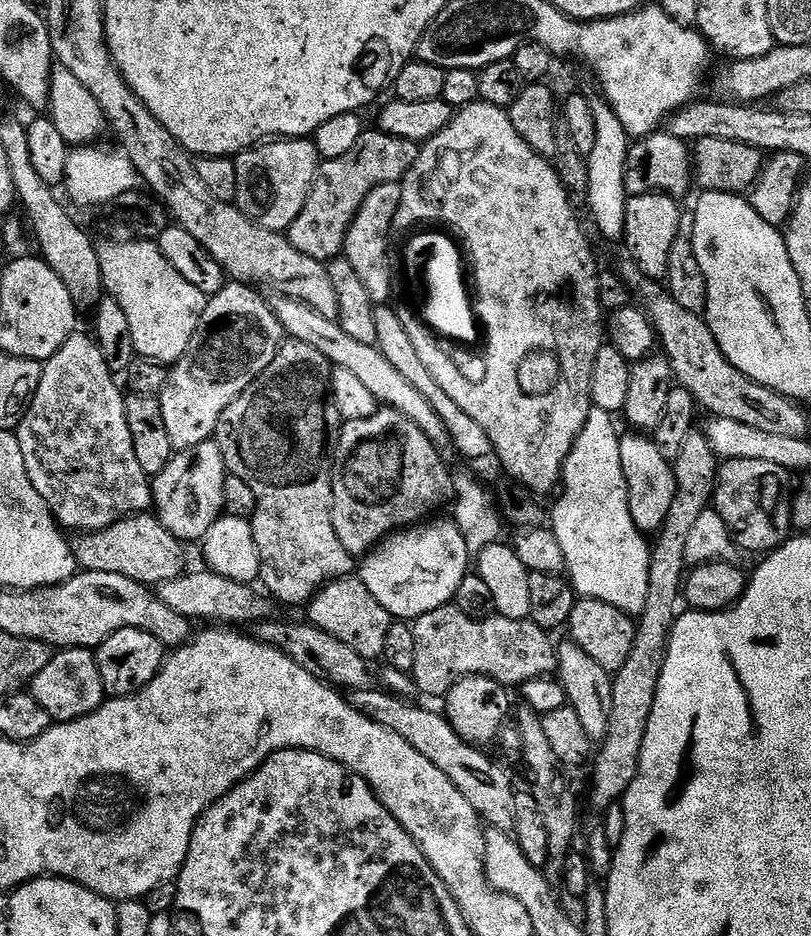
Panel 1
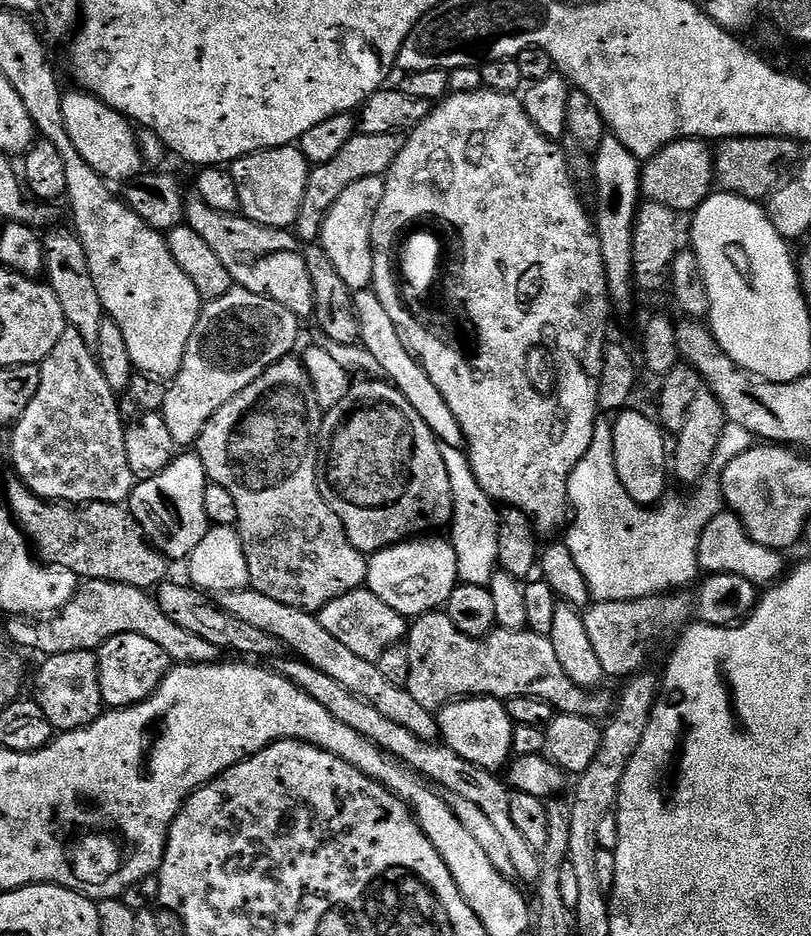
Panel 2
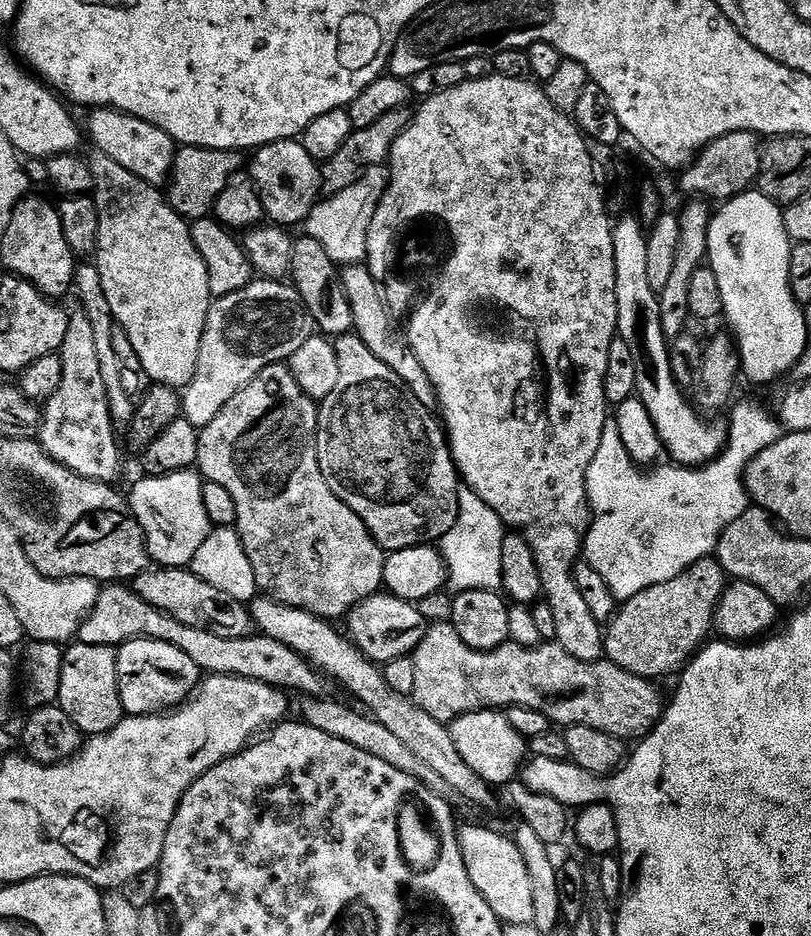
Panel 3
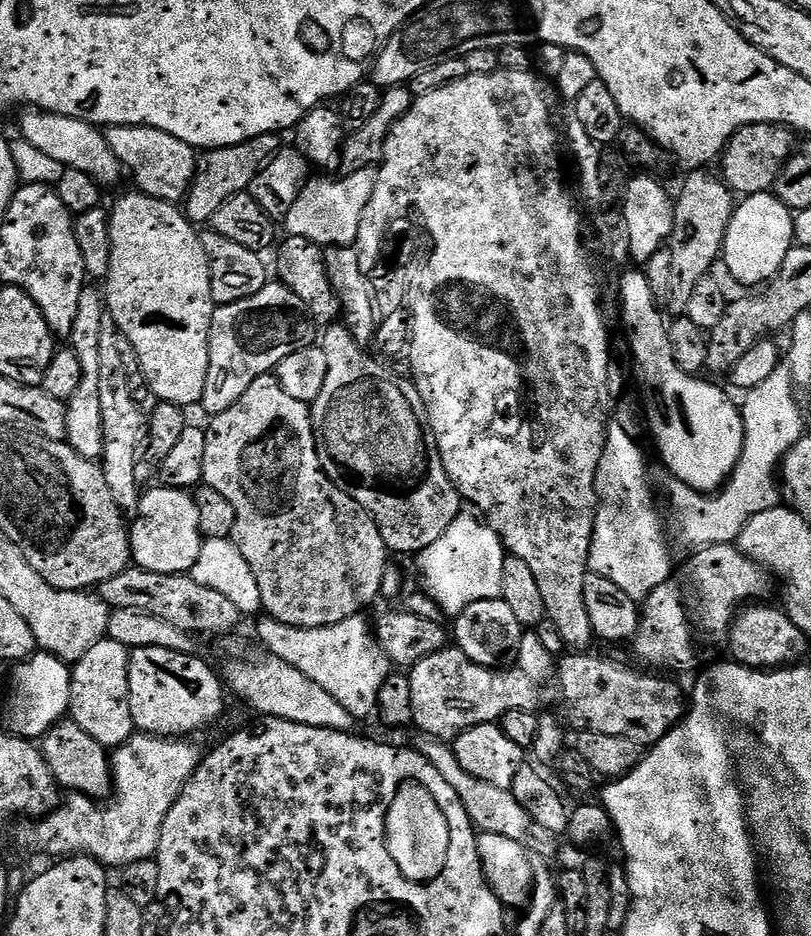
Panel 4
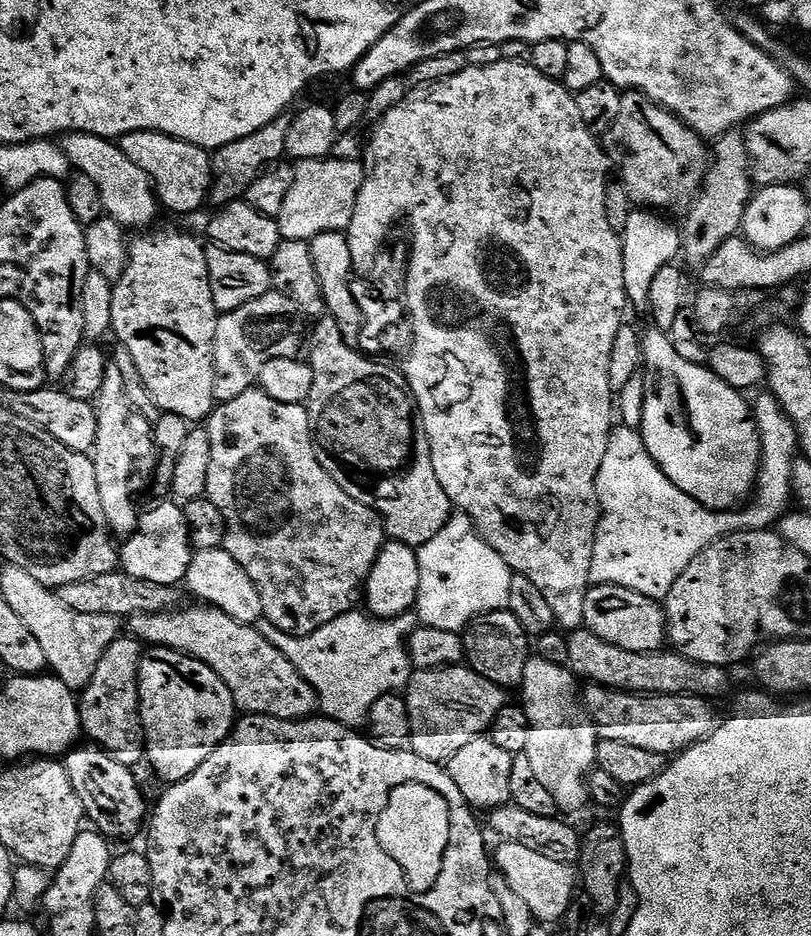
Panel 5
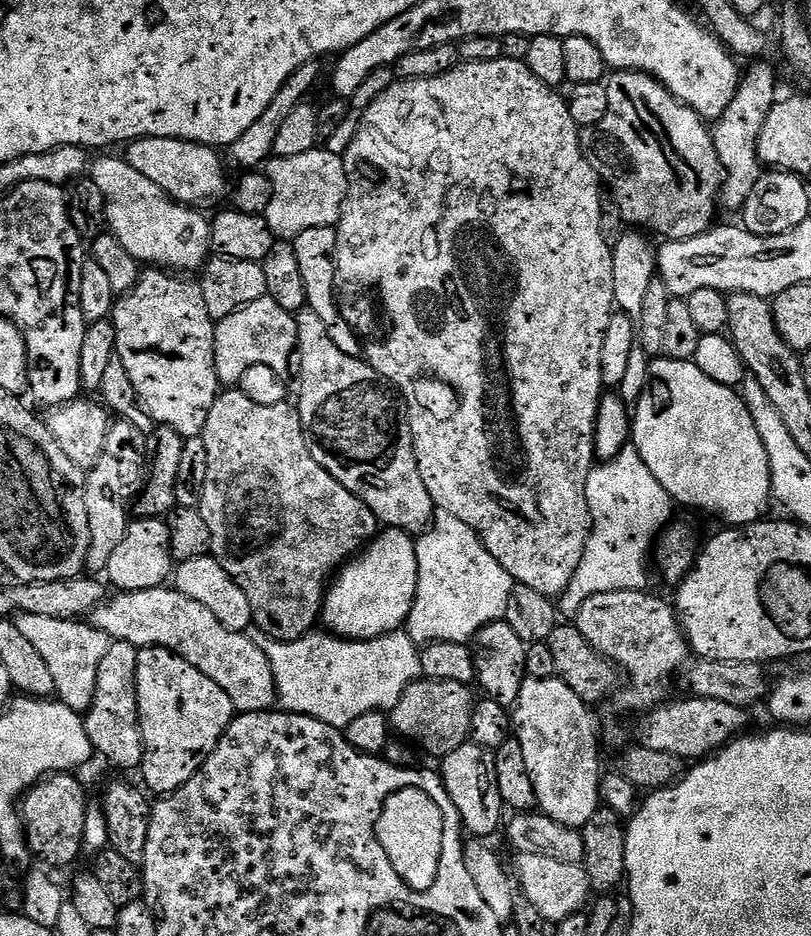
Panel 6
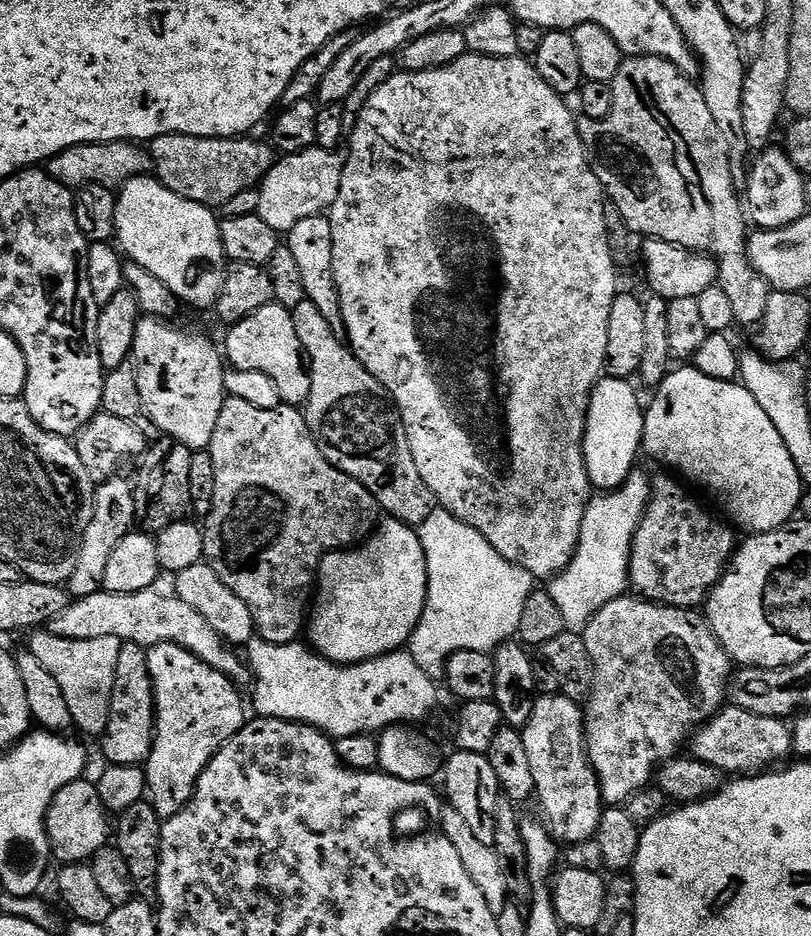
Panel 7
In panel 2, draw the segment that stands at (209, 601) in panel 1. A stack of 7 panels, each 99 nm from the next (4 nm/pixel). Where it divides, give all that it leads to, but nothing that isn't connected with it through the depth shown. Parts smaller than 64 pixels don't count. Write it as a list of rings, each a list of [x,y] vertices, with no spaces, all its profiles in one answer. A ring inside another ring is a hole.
[[[249,586],[239,588],[233,592],[219,593],[218,603],[236,618],[242,618],[244,622],[250,622],[250,626],[258,626],[260,630],[266,630],[268,634],[274,634],[283,645],[293,648],[293,653],[298,654],[299,659],[305,660],[310,666],[322,670],[322,674],[330,674],[342,686],[362,698],[366,698],[372,706],[378,706],[382,714],[388,718],[394,718],[400,726],[406,726],[412,734],[418,734],[418,738],[435,741],[440,735],[440,727],[436,721],[436,713],[426,710],[426,706],[415,700],[414,694],[410,694],[403,684],[395,684],[382,675],[379,663],[366,658],[358,658],[350,646],[338,642],[326,626],[322,626],[319,615],[311,612],[303,612],[294,606],[286,606],[286,602],[278,602],[275,598],[266,598],[266,594],[257,592]]]

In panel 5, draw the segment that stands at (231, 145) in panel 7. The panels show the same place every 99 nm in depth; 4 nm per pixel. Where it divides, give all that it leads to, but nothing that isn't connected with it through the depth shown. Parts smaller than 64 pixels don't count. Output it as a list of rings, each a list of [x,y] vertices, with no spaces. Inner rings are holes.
[[[131,132],[119,137],[118,143],[122,154],[148,175],[163,207],[165,204],[172,212],[196,212],[209,203],[213,181],[209,149],[161,132]]]

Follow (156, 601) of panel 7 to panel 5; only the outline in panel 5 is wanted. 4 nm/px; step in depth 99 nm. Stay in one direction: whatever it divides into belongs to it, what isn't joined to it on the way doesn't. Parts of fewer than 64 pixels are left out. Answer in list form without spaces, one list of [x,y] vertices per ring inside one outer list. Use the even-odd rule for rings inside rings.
[[[211,606],[184,607],[177,607],[171,612],[140,613],[138,616],[131,617],[131,635],[145,645],[185,652],[187,656],[193,656],[195,660],[201,660],[203,664],[210,666],[210,670],[214,670],[220,675],[222,682],[226,682],[236,707],[241,713],[253,716],[273,716],[279,720],[306,720],[317,711],[318,701],[314,689],[304,681],[302,674],[290,662],[290,658],[283,656],[264,637],[259,627],[238,622],[230,618],[230,614]]]

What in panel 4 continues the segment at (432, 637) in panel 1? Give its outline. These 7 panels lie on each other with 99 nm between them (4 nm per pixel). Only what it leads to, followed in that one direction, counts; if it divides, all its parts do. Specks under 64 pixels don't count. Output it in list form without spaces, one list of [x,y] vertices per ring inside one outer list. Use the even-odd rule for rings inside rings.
[[[449,646],[422,658],[408,676],[412,724],[424,731],[425,737],[451,742],[466,730],[483,724],[495,724],[510,710],[539,709],[536,697],[538,684],[519,671],[516,666],[487,668],[470,662],[460,648]],[[568,654],[559,661],[560,696],[564,699],[564,708],[568,716],[581,729],[598,734],[610,734],[618,738],[630,738],[630,742],[638,742],[642,746],[656,744],[684,719],[686,711],[686,692],[672,680],[663,680],[663,675],[639,676],[632,668],[618,664],[614,660],[603,660],[600,656],[584,656],[588,654]]]

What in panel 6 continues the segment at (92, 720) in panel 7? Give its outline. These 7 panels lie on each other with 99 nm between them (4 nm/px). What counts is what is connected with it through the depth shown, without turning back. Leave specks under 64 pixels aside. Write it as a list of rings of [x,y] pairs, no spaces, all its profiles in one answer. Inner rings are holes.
[[[26,612],[15,623],[26,634],[26,638],[34,642],[34,648],[42,654],[42,658],[46,658],[46,664],[50,666],[50,674],[54,674],[55,695],[74,711],[87,713],[96,698],[98,670],[102,658],[106,658],[114,642],[112,637],[101,628],[96,628],[90,622],[80,618],[63,620],[46,614]]]

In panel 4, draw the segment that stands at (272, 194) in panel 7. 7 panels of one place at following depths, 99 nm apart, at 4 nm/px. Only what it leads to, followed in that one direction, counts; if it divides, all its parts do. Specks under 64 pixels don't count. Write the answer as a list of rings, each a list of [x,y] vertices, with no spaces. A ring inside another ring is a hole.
[[[364,166],[349,176],[340,176],[337,180],[309,179],[308,185],[298,194],[298,202],[290,206],[290,214],[285,216],[282,224],[286,226],[287,235],[298,238],[310,238],[310,242],[321,246],[346,248],[355,245],[358,238],[358,226],[362,226],[362,210],[374,194],[377,169]]]

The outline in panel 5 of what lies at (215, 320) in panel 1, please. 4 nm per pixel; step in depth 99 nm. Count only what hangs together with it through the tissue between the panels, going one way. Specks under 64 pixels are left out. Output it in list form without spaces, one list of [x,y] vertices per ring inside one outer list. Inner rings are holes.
[[[278,291],[267,292],[254,302],[246,302],[233,312],[223,313],[216,322],[214,338],[214,394],[217,401],[233,400],[240,392],[247,392],[259,381],[262,366],[279,356],[295,357],[300,348],[300,335],[305,316]]]

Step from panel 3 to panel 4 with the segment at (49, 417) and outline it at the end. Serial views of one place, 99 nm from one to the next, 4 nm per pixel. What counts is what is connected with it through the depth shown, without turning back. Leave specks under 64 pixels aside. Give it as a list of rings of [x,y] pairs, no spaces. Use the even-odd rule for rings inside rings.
[[[85,286],[82,298],[78,298],[78,314],[74,318],[74,330],[70,347],[80,363],[80,381],[74,394],[66,402],[66,442],[84,460],[99,461],[104,454],[102,434],[102,401],[98,399],[98,378],[100,377],[100,339],[102,322],[106,318],[106,305],[101,289]]]

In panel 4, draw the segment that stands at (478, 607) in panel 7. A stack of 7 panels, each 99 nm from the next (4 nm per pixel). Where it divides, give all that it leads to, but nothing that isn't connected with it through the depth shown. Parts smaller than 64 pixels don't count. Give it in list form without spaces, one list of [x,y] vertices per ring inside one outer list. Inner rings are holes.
[[[462,510],[450,522],[446,534],[434,542],[426,550],[422,550],[415,557],[416,564],[420,567],[420,580],[424,583],[424,592],[448,615],[454,618],[466,610],[466,606],[474,606],[474,602],[483,600],[498,600],[502,594],[502,566],[505,558],[504,544],[498,534],[475,511]]]

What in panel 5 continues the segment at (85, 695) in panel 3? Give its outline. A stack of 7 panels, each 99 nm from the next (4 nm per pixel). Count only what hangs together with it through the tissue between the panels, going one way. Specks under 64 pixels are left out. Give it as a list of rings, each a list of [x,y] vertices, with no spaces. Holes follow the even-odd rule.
[[[122,634],[102,654],[94,678],[79,693],[80,727],[93,745],[125,761],[141,759],[146,748],[144,727],[140,717],[140,657],[141,641],[131,635]]]

